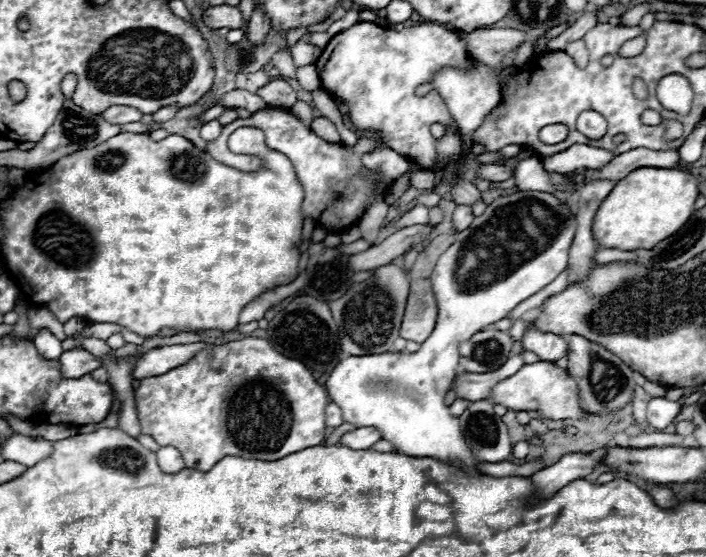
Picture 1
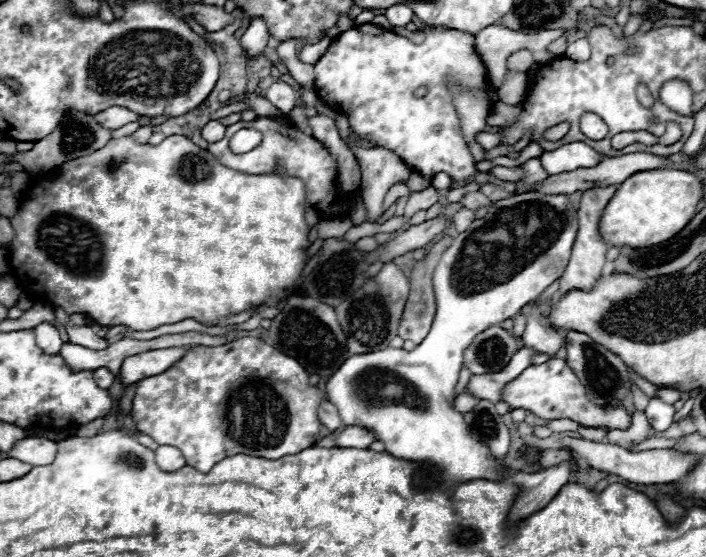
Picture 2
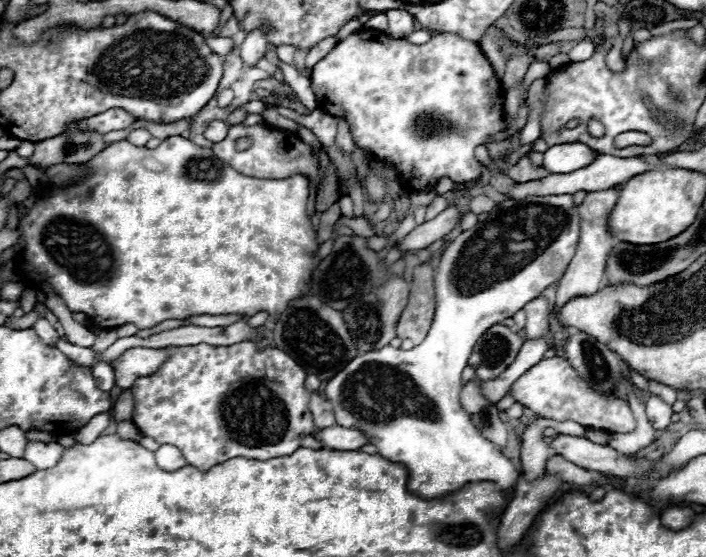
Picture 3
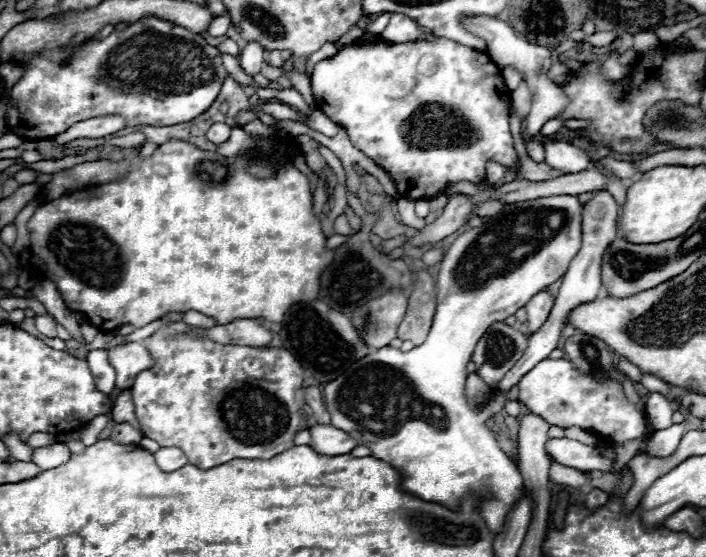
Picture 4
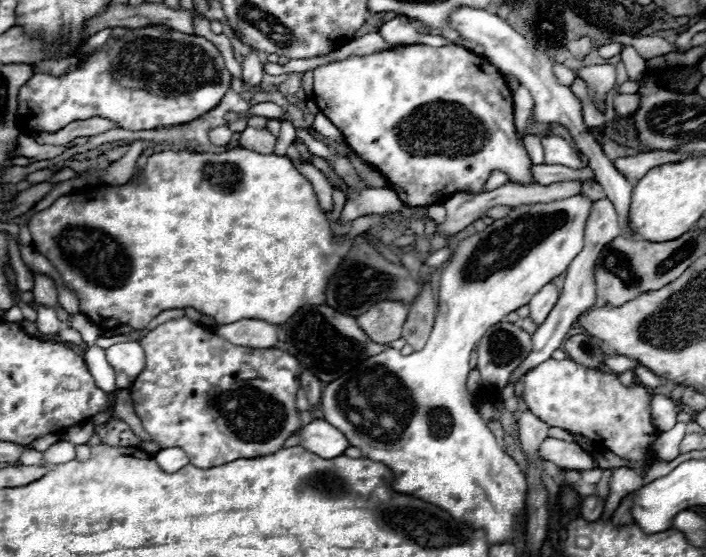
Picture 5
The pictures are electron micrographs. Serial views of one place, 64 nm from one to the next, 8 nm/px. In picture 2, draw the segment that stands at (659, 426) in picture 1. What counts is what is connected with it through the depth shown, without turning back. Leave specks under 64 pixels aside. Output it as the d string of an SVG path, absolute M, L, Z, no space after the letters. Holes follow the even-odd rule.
M650 398L648 406L646 406L646 416L654 430L666 430L672 424L674 414L676 414L674 406L662 402L660 398Z

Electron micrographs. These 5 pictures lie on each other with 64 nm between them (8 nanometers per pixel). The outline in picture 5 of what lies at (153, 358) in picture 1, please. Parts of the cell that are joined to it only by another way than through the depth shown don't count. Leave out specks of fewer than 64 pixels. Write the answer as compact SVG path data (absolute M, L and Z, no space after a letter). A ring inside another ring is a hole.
M118 342L106 348L106 358L116 370L116 388L128 388L136 374L144 370L144 352L140 342Z

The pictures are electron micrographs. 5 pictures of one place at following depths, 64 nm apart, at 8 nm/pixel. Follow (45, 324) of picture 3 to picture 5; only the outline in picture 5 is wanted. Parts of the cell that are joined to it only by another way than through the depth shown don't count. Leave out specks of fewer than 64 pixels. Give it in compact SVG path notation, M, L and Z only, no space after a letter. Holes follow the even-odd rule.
M38 306L38 330L42 334L58 334L58 330L62 328L62 322L58 320L58 314L54 308L50 306Z

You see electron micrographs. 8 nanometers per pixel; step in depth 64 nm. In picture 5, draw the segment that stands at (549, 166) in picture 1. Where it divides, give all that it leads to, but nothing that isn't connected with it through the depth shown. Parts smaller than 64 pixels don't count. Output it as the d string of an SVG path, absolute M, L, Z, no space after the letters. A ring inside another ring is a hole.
M552 134L542 136L542 146L544 146L544 154L546 154L546 164L560 164L560 166L572 166L572 168L586 166L580 160L578 150L574 150L560 136L552 136Z

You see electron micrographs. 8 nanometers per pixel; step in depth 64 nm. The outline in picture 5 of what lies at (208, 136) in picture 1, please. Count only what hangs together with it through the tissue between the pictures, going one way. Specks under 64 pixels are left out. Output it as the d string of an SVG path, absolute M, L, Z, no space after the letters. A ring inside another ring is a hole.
M218 126L218 128L214 128L214 130L210 132L210 142L212 142L214 146L228 146L232 134L234 134L234 132L232 132L228 126Z

